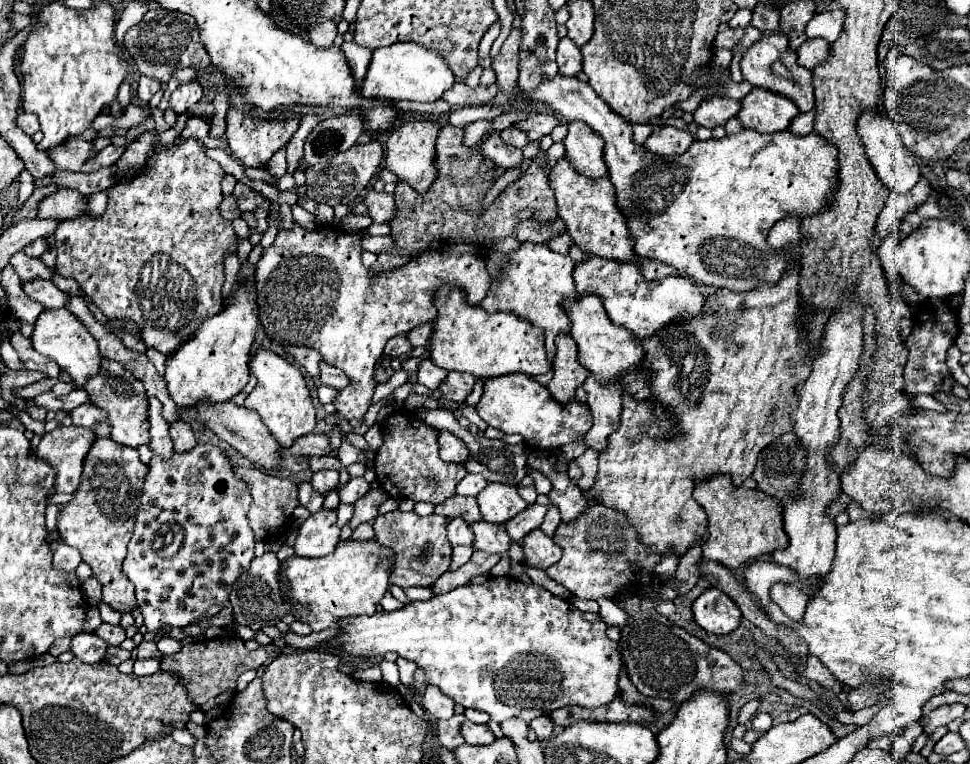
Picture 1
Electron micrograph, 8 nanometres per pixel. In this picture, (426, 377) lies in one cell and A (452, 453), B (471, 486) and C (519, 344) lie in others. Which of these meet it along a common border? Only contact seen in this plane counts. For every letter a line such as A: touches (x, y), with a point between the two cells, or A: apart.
A: apart
B: apart
C: touches (437, 365)

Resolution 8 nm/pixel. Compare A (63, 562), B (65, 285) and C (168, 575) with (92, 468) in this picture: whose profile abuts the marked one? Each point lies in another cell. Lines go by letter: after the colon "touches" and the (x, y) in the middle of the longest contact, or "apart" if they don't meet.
A: touches (72, 548)
B: apart
C: touches (130, 539)

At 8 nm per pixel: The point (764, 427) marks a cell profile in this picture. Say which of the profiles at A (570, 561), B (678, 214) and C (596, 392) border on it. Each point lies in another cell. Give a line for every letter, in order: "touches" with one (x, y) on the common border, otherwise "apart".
A: touches (633, 527)
B: touches (758, 286)
C: touches (618, 425)

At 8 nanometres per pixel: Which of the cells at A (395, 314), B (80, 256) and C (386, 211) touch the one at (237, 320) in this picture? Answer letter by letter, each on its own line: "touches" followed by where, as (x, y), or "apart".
A: touches (256, 304)
B: touches (195, 332)
C: apart

